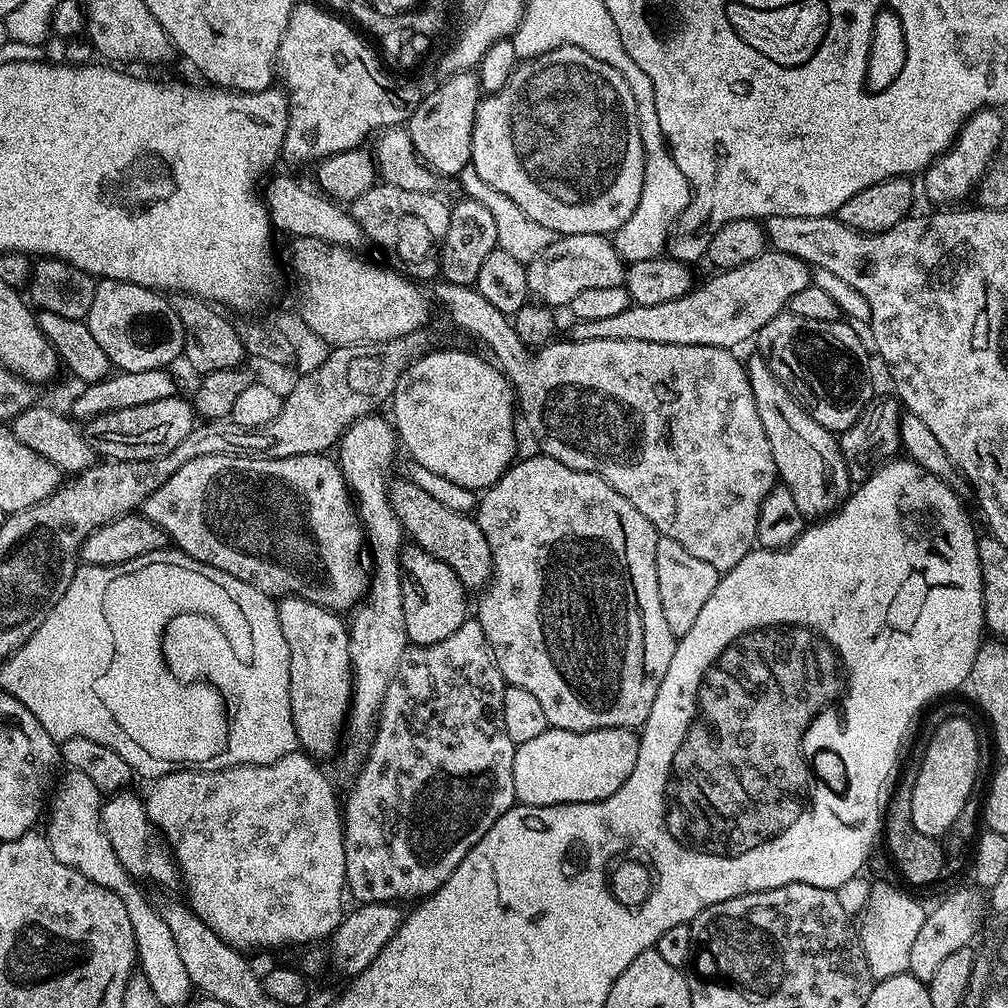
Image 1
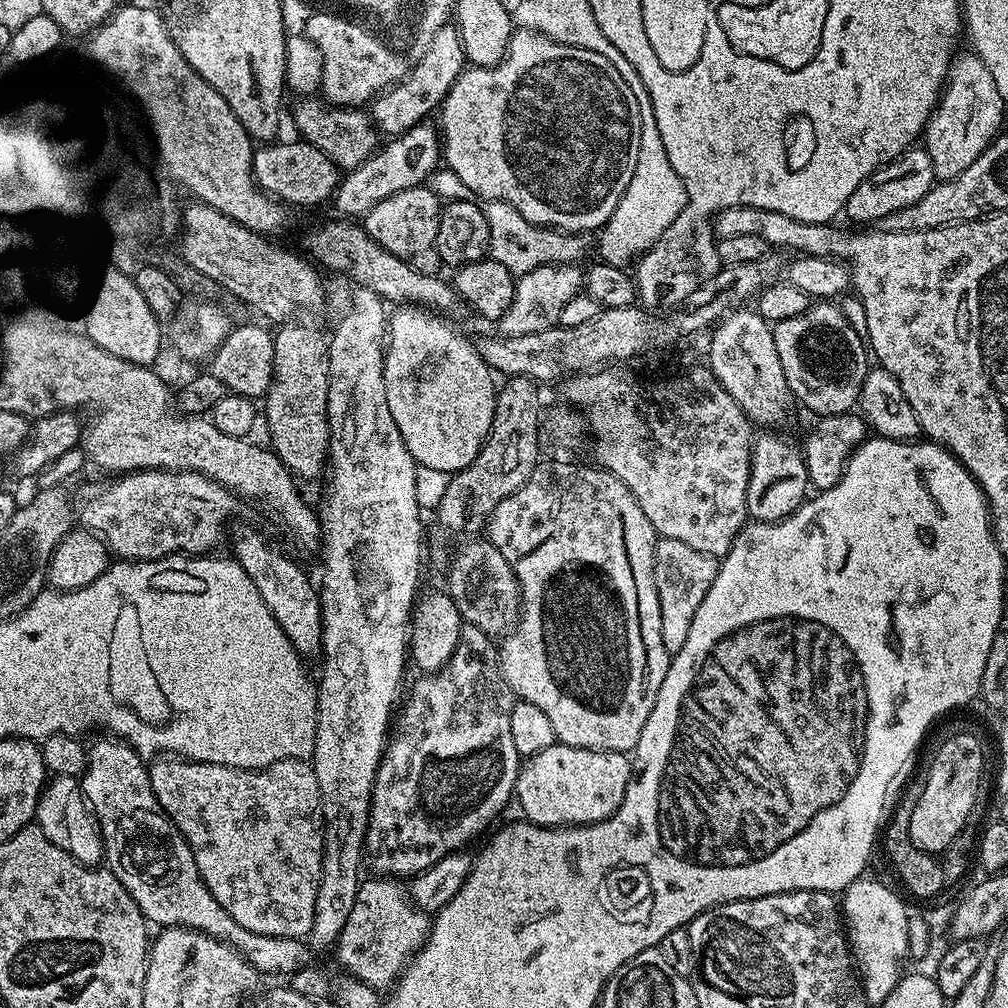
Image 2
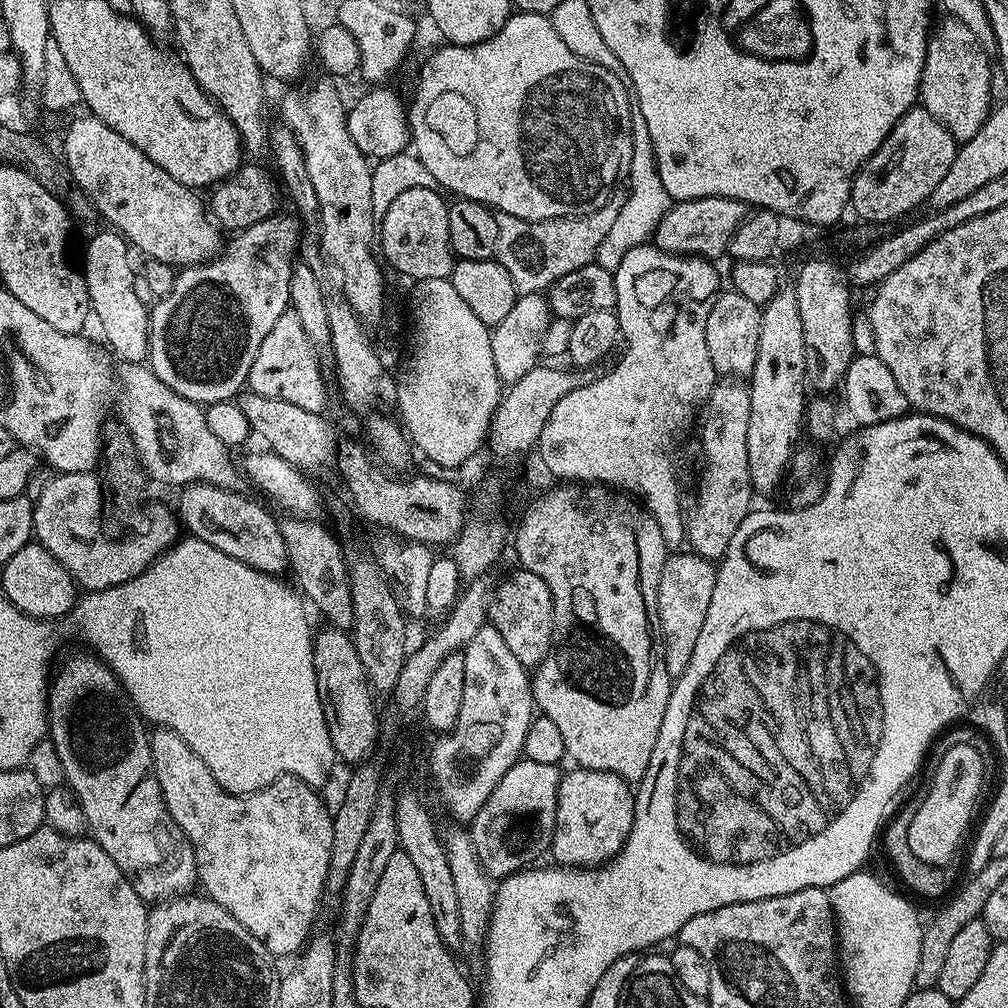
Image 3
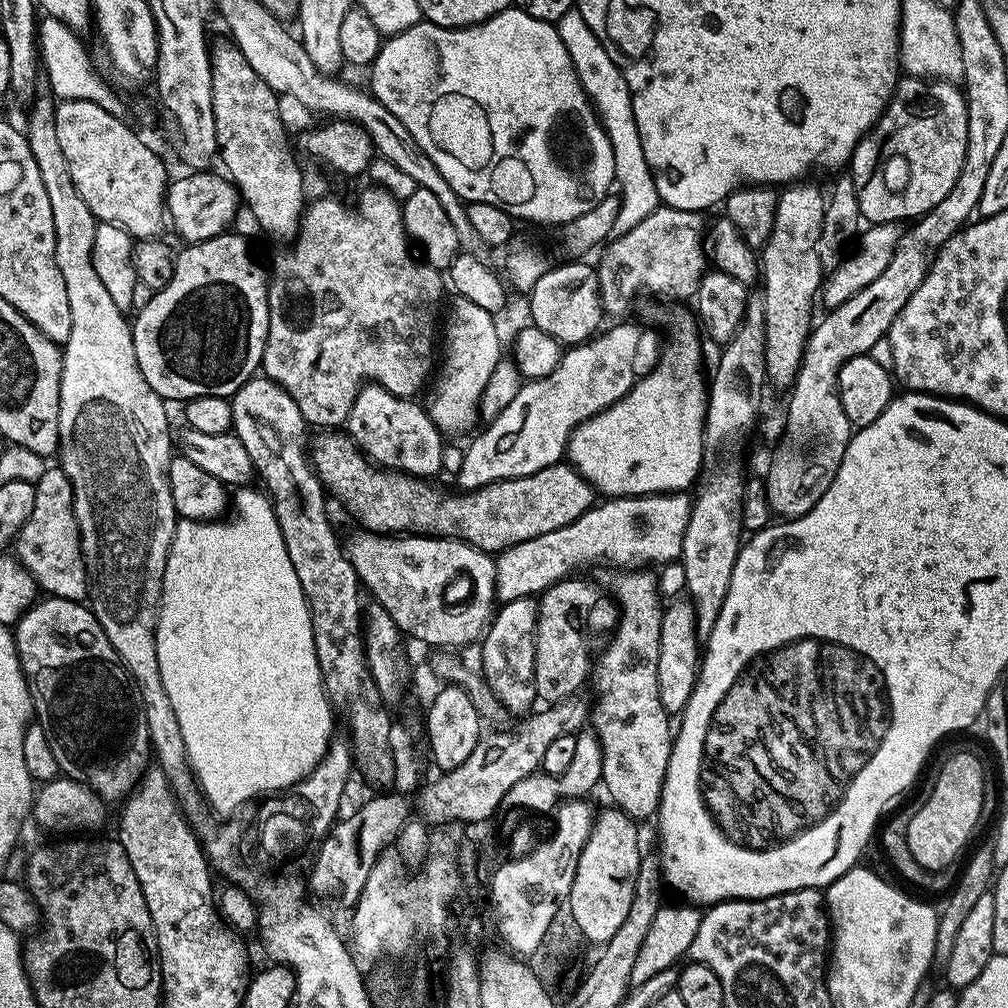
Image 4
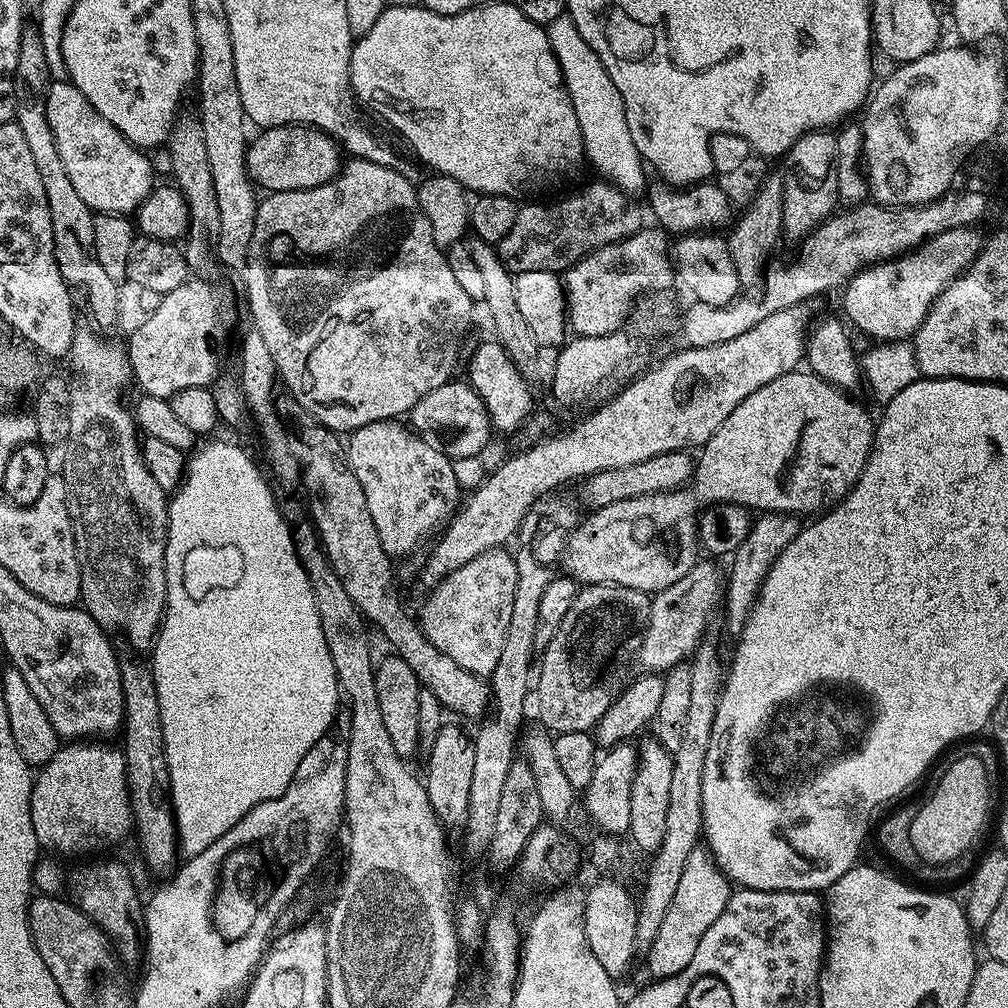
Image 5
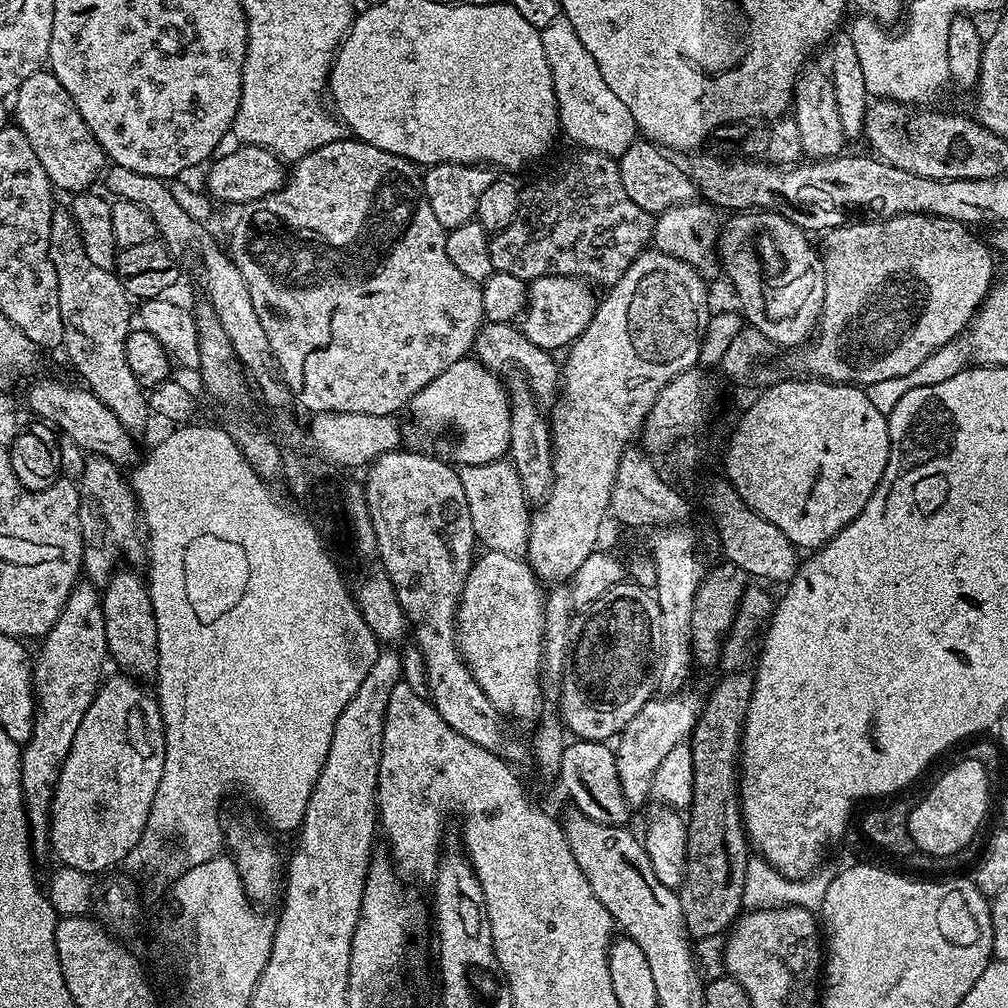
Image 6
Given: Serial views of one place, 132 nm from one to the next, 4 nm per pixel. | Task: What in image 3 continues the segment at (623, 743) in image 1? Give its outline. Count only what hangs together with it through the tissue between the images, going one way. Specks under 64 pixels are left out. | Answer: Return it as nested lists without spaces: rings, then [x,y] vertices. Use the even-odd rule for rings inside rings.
[[[579,766],[565,771],[556,790],[556,827],[550,837],[557,865],[569,868],[603,866],[622,849],[634,822],[636,798],[629,781],[618,774]]]

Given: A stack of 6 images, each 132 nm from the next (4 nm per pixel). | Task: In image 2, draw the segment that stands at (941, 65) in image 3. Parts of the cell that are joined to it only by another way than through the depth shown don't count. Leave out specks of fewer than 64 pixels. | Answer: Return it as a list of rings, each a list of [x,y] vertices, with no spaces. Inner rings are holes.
[[[957,55],[953,59],[944,90],[940,93],[940,101],[928,119],[926,151],[930,154],[937,181],[952,180],[962,174],[962,170],[966,170],[966,166],[978,159],[996,139],[1002,128],[1000,123],[1004,120],[1006,102],[998,94],[993,75],[981,57],[967,55]]]

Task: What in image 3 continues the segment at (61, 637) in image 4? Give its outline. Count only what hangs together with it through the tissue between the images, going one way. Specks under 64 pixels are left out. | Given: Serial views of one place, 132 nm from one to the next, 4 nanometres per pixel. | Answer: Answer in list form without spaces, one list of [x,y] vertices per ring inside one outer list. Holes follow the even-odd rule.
[[[84,652],[70,657],[57,672],[55,669],[48,685],[46,736],[58,754],[67,787],[84,812],[91,839],[99,842],[102,850],[118,862],[122,874],[126,874],[144,901],[163,902],[191,893],[198,884],[194,850],[170,810],[166,810],[152,765],[149,729],[111,668],[99,656]]]

